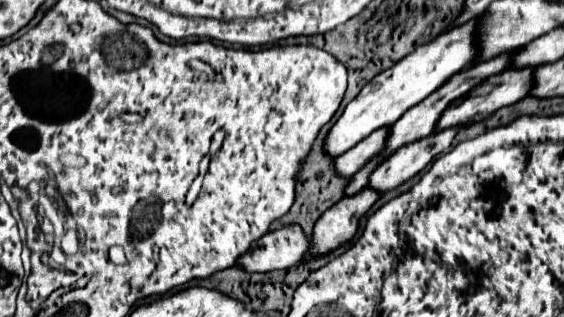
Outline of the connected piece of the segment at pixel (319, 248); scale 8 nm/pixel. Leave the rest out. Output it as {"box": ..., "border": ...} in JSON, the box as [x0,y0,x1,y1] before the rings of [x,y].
{"box":[309,187,381,257],"border":[[[363,187],[357,195],[345,195],[333,207],[329,207],[321,219],[315,223],[309,257],[329,253],[331,249],[347,243],[359,227],[359,219],[371,209],[371,205],[381,197],[373,187]]]}

